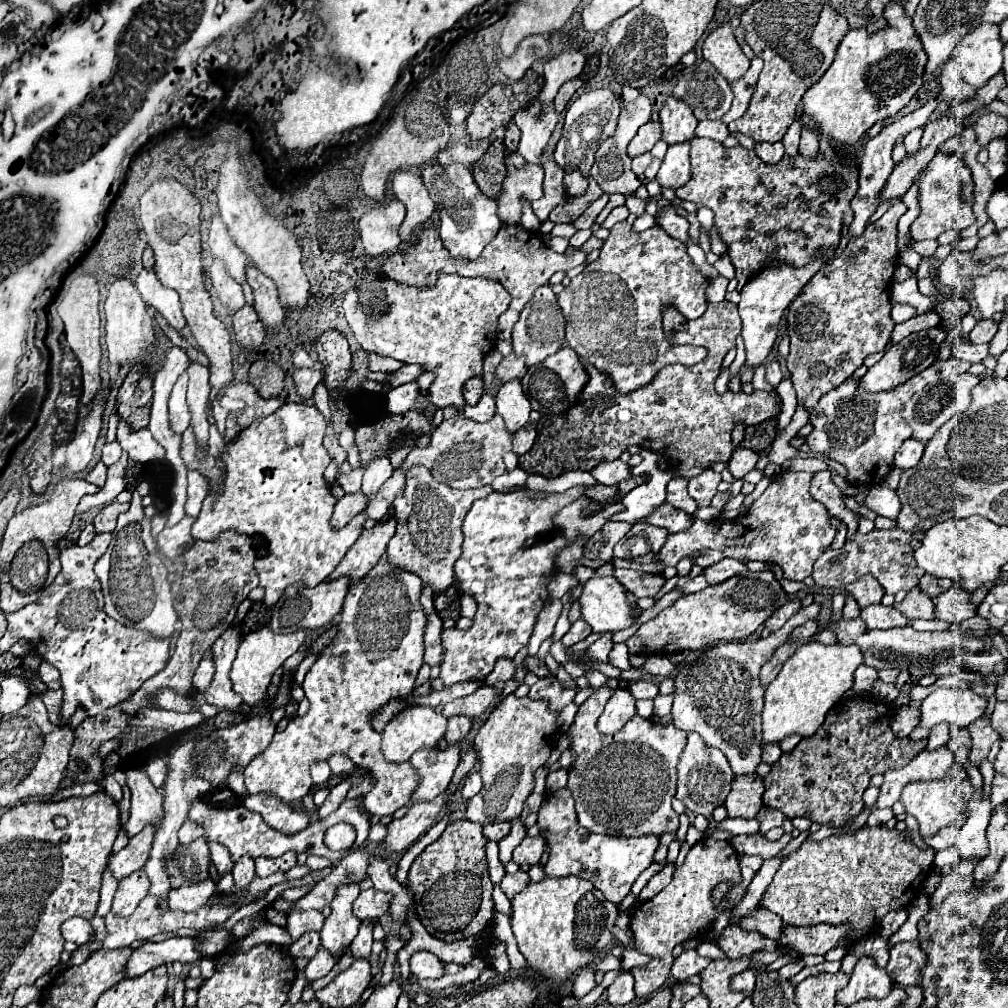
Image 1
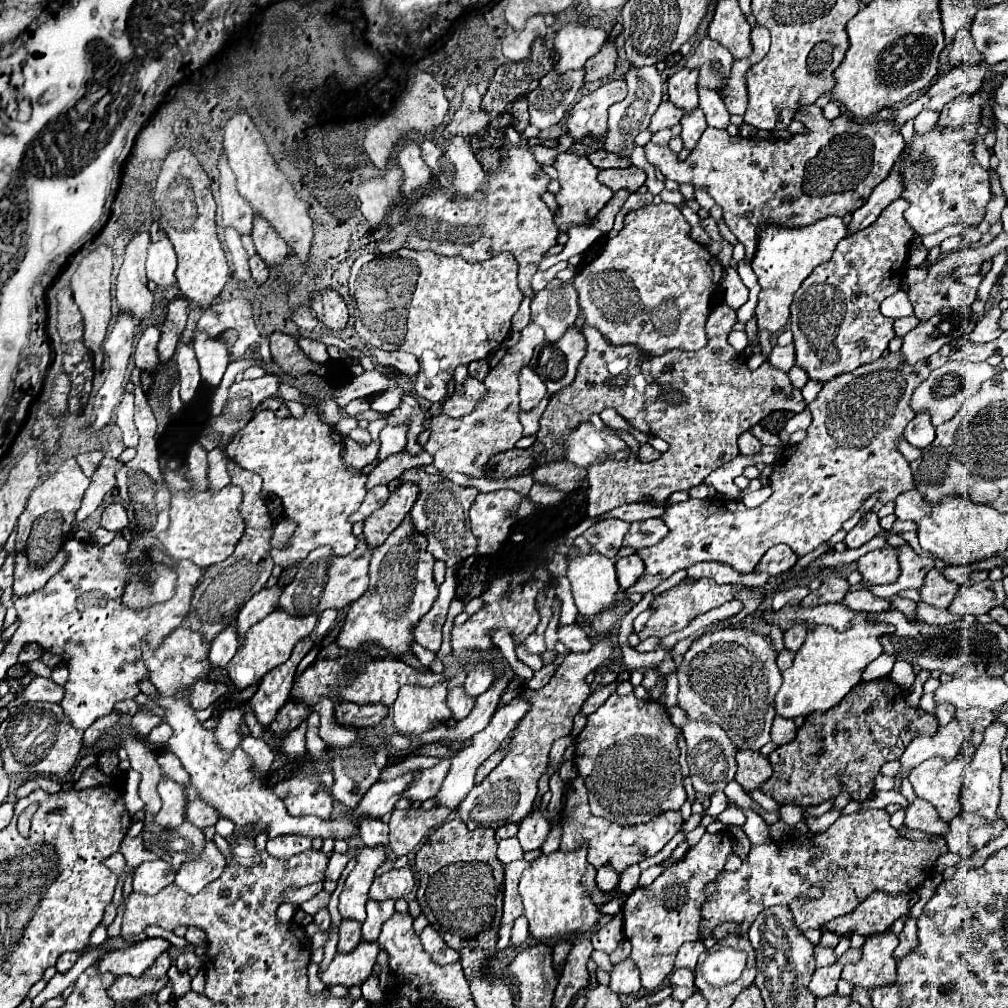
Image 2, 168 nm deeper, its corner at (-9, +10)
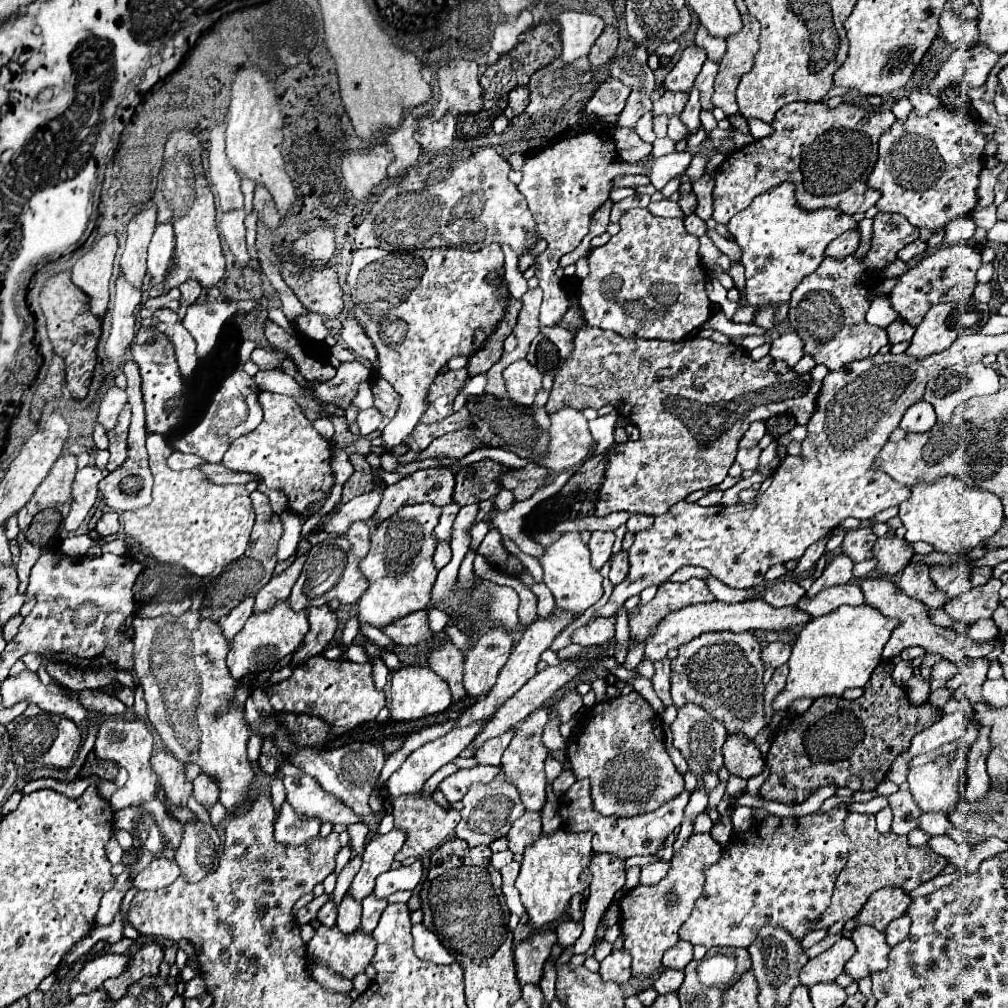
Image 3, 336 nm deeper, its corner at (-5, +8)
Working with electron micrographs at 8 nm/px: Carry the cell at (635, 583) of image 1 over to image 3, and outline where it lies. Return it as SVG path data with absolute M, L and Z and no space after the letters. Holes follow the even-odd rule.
M621 551L619 555L611 557L609 563L611 563L609 579L611 579L613 585L617 585L617 583L621 583L621 581L627 577L627 573L629 573L629 559L627 559L627 553Z

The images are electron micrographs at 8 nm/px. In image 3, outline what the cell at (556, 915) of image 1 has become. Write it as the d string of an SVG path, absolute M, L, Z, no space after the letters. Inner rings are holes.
M559 829L555 835L541 835L537 843L529 845L523 853L523 863L515 887L521 893L521 901L529 913L533 929L541 929L565 917L569 901L575 893L581 893L591 883L591 831L571 833Z

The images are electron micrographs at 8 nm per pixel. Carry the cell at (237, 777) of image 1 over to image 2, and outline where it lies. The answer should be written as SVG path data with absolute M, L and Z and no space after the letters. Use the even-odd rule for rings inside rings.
M247 735L247 737L241 741L241 747L243 747L245 753L253 759L257 773L267 773L267 771L269 771L273 759L275 759L275 753L273 753L273 749L271 749L263 739L255 739L255 737L249 737L249 735Z

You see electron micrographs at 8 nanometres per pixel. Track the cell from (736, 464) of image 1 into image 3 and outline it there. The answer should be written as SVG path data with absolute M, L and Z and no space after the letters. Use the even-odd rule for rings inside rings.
M755 421L755 423L751 423L751 427L749 427L747 433L743 435L743 439L739 441L739 447L741 447L741 449L755 447L755 445L761 441L763 435L765 435L765 423L763 423L763 421Z

